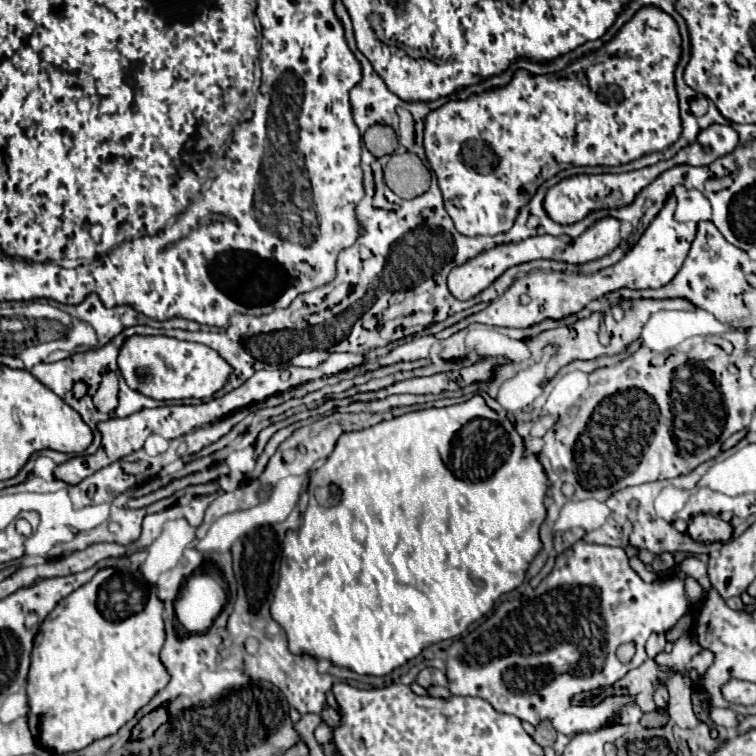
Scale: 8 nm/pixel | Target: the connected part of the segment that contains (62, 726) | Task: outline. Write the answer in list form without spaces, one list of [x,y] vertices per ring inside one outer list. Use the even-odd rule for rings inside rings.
[[[135,566],[99,570],[91,582],[57,604],[35,636],[27,676],[27,700],[31,714],[39,718],[39,744],[55,754],[79,752],[95,740],[117,734],[169,682],[169,674],[159,660],[165,640],[163,604],[155,594],[155,586],[145,584],[139,576]]]

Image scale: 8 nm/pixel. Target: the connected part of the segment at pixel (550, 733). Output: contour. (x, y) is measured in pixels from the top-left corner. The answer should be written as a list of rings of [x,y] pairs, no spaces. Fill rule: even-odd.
[[[543,722],[543,724],[539,724],[537,734],[533,738],[541,746],[551,746],[555,742],[555,730],[549,726],[549,722]]]

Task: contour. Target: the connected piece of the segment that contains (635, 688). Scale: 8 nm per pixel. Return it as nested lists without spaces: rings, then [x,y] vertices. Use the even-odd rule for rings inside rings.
[[[649,658],[645,664],[631,670],[623,680],[619,680],[613,690],[617,694],[633,696],[641,712],[655,712],[658,708],[653,702],[653,694],[657,690],[657,684],[667,684],[671,672],[673,670],[669,666],[661,666]]]

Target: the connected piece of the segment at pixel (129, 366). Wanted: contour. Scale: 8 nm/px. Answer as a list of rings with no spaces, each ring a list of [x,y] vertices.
[[[133,336],[127,338],[119,350],[119,370],[129,388],[153,400],[185,400],[185,398],[211,398],[219,392],[233,374],[233,368],[213,348],[181,342],[167,336]]]

